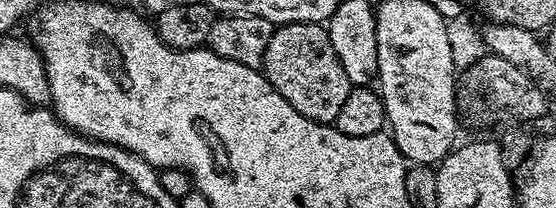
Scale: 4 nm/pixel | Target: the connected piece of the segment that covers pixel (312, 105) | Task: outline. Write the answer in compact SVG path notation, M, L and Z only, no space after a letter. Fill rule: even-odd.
M282 24L274 27L271 42L267 42L263 71L271 86L275 86L275 90L279 90L279 94L283 94L283 98L287 98L287 102L291 102L295 110L299 110L299 114L320 124L332 125L336 121L351 89L347 73L331 44L329 33L319 24Z

